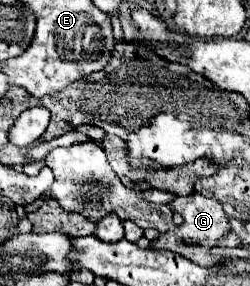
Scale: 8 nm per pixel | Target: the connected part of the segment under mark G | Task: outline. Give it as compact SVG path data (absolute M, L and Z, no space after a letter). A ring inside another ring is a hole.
M191 193L187 197L175 197L167 205L183 217L183 223L177 229L173 229L169 233L161 233L157 239L153 239L151 249L167 249L167 251L179 253L185 259L189 259L197 265L203 265L203 267L213 267L213 265L219 265L219 263L227 261L227 257L219 257L219 255L211 253L211 249L217 247L217 241L221 237L225 237L225 233L231 231L229 215L223 211L223 205L219 205L213 199L203 197L199 193Z

